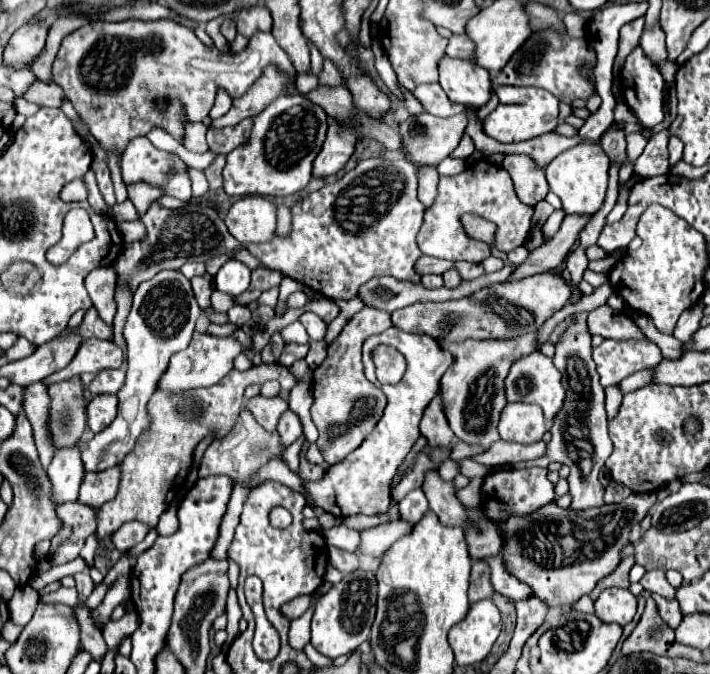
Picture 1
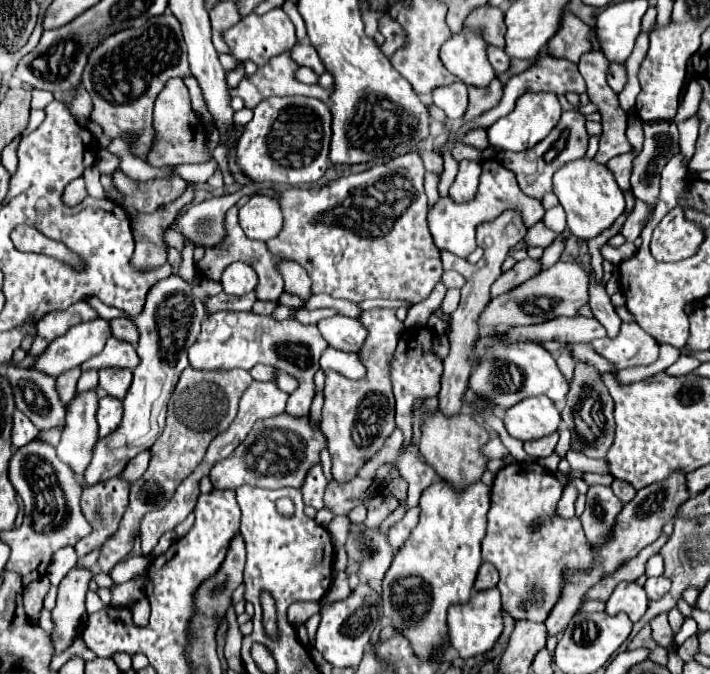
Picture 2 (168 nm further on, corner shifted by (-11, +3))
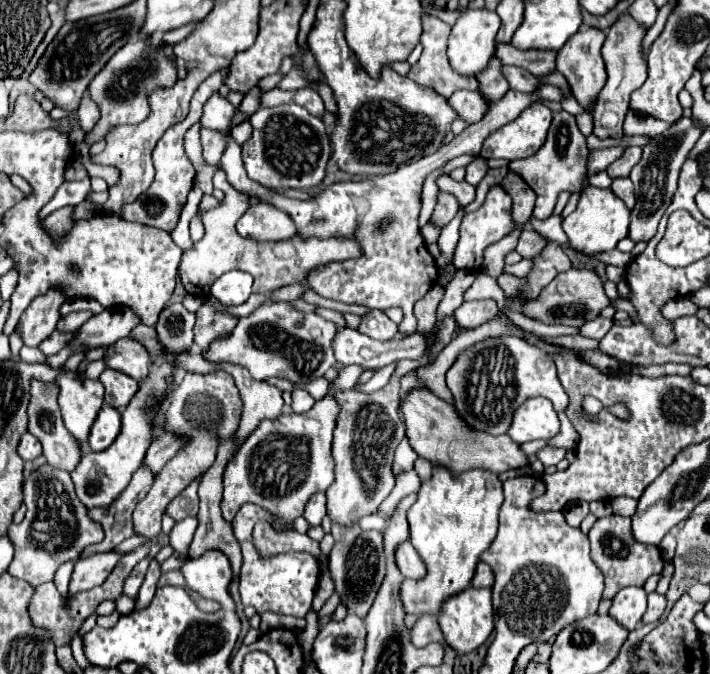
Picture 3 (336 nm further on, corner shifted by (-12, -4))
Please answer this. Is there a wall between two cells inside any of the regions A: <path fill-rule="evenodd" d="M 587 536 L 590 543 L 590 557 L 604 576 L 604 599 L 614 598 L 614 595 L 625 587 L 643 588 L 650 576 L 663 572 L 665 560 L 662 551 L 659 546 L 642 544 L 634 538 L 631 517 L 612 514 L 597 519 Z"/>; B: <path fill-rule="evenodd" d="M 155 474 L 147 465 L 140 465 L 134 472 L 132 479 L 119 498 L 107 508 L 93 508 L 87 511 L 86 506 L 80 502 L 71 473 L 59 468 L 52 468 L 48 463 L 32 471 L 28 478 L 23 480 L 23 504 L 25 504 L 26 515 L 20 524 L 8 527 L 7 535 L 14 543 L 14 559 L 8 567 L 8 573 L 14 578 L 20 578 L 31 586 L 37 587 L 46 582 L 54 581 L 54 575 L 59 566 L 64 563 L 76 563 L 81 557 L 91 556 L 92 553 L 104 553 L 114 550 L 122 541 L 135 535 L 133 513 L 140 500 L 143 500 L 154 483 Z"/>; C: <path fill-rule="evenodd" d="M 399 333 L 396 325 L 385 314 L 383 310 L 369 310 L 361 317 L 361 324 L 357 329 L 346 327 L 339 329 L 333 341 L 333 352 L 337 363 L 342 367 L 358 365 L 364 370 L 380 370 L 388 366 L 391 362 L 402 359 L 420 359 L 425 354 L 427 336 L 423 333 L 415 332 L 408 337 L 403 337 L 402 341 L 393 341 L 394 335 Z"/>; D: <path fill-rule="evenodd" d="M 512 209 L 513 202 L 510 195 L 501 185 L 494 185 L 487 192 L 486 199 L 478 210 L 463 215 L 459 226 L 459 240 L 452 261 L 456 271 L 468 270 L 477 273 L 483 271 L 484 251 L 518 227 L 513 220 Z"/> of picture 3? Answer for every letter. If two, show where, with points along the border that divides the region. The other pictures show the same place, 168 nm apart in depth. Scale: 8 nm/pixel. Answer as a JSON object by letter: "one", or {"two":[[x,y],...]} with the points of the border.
{"A":"one","B":{"two":[[88,511],[87,513],[100,525],[104,536],[97,543],[88,546],[81,556]]},"C":{"two":[[357,328],[360,332],[372,338],[392,341]]},"D":"one"}

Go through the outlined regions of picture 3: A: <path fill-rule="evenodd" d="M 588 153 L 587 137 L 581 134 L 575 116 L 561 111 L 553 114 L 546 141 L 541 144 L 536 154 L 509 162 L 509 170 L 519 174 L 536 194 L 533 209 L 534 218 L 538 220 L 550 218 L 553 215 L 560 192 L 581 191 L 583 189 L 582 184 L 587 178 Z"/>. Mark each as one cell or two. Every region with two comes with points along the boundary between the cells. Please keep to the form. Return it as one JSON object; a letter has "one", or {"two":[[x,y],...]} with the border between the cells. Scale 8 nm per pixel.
{"A":"one"}

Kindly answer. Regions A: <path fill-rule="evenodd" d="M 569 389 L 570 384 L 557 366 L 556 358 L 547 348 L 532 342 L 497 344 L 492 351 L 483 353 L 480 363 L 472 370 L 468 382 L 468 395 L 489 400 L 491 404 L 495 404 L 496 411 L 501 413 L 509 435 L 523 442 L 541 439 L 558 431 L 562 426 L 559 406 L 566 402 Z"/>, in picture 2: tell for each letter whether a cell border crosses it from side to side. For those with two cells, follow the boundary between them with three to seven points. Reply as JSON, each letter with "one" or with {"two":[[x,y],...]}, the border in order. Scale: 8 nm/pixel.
{"A":{"two":[[559,405],[545,395],[536,395],[523,398],[501,413]]}}

